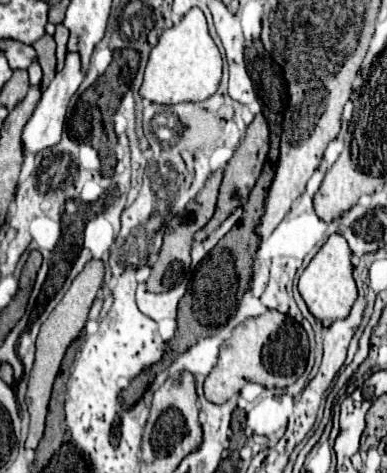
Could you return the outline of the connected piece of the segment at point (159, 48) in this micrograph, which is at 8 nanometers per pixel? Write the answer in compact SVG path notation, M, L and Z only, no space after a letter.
M194 7L182 17L178 25L162 31L158 45L150 53L140 95L160 105L200 103L216 93L220 77L222 77L222 57L208 33L204 13L198 7Z

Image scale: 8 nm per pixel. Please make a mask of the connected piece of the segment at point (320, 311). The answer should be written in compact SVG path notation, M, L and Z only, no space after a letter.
M338 233L330 235L328 241L322 245L322 249L316 253L316 257L310 261L310 265L304 269L300 275L300 295L304 303L308 305L308 311L318 319L318 321L336 321L342 317L350 315L350 309L358 297L356 283L352 277L352 263L350 263L350 247L346 245L346 239Z

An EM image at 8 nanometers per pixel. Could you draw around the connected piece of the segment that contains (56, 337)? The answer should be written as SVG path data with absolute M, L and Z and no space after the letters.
M90 259L84 265L84 269L78 273L78 277L72 281L72 285L66 291L66 295L62 297L62 301L50 313L48 321L40 327L40 335L38 335L38 341L36 341L36 361L34 361L34 369L30 373L30 383L28 383L28 391L26 391L28 413L30 413L30 431L28 431L28 439L26 439L28 449L36 449L36 445L42 439L44 421L46 421L46 415L48 415L50 391L52 391L54 379L58 375L62 357L64 357L68 345L80 335L82 327L86 325L90 307L96 301L96 295L98 295L98 291L102 287L102 279L104 279L104 263L100 259Z

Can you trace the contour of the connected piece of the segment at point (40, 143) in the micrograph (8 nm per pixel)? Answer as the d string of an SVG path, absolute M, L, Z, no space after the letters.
M68 53L64 69L60 73L56 73L56 77L50 83L50 87L42 93L42 99L38 101L32 117L28 119L28 123L26 123L24 131L22 131L22 149L24 149L24 155L38 155L42 149L58 145L62 129L64 129L64 117L66 117L68 101L76 93L76 89L80 87L82 81L84 81L84 75L80 71L80 57L76 53Z

